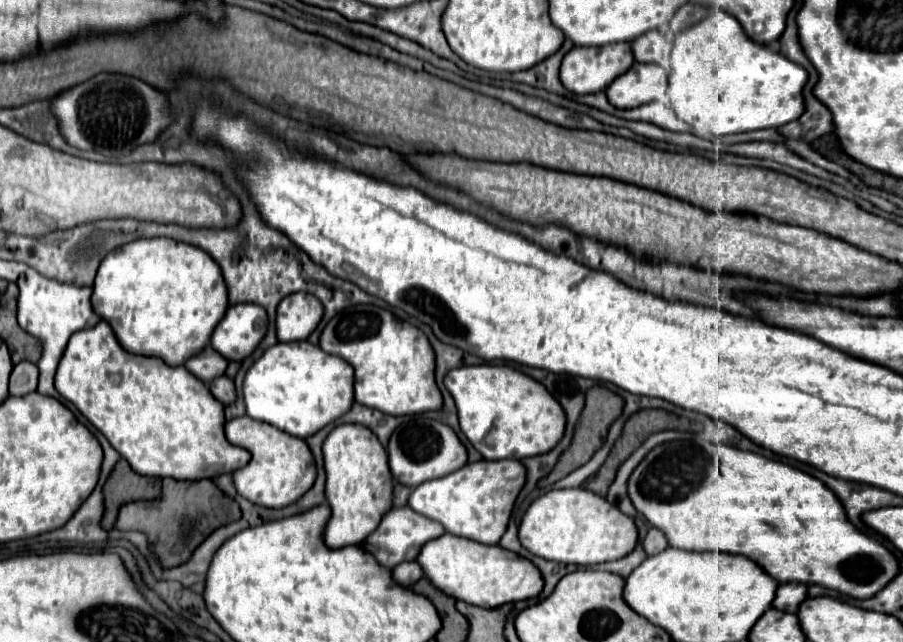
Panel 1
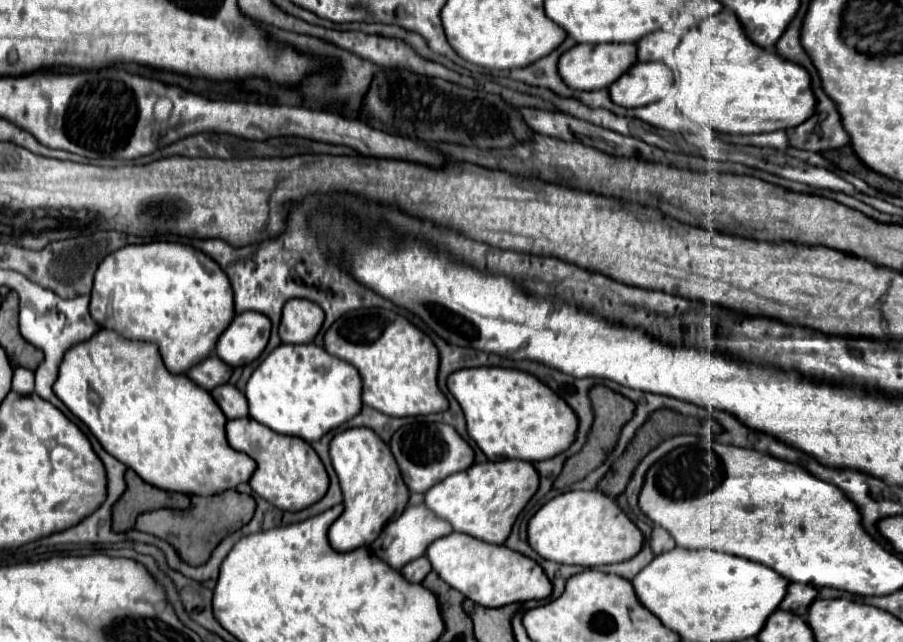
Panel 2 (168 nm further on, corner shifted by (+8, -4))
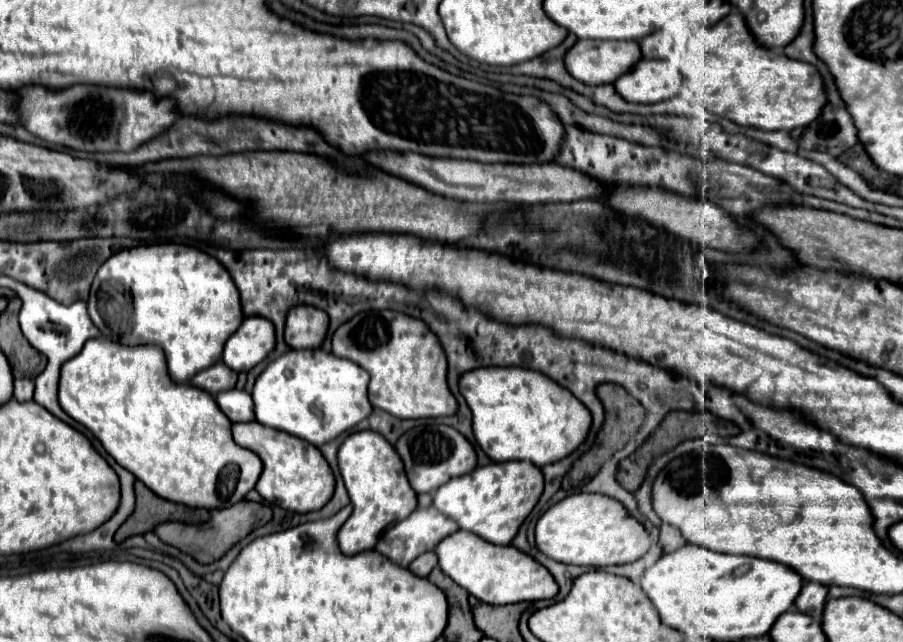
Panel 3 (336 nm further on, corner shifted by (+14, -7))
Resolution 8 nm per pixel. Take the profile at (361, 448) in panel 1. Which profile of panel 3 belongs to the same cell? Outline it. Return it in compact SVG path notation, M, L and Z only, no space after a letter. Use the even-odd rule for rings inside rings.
M364 430L350 434L338 450L338 466L354 506L352 516L338 532L338 544L344 554L352 556L374 549L382 532L390 524L408 518L416 510L418 500L404 476L404 464L398 452L378 432Z

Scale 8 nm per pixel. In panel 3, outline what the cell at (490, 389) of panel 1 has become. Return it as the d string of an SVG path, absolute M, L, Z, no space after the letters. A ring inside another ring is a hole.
M476 368L460 378L460 392L474 416L474 436L494 462L528 460L540 468L554 464L572 454L592 426L592 414L572 392L530 368Z

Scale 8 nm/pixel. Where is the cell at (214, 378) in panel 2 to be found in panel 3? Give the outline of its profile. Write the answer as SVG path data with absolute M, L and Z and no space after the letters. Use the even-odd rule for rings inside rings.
M218 362L218 364L198 372L190 382L210 394L218 394L224 390L232 390L238 382L238 374L234 370L230 370L226 364Z

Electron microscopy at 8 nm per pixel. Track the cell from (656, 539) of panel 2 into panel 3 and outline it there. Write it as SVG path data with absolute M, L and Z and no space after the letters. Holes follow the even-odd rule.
M670 524L660 526L660 546L664 552L674 552L676 548L684 546L686 540L680 536L678 528L672 528Z

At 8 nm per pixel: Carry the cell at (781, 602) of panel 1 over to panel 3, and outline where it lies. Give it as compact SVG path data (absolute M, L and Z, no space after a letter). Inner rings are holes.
M804 584L796 598L796 608L812 618L822 618L827 595L828 586L824 584Z

